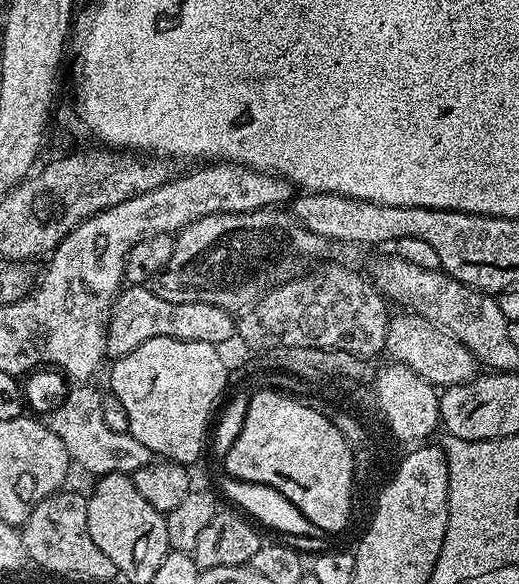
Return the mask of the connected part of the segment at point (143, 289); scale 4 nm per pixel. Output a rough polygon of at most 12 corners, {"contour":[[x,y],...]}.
{"contour":[[123,288],[106,331],[117,359],[157,337],[225,346],[231,310]]}

